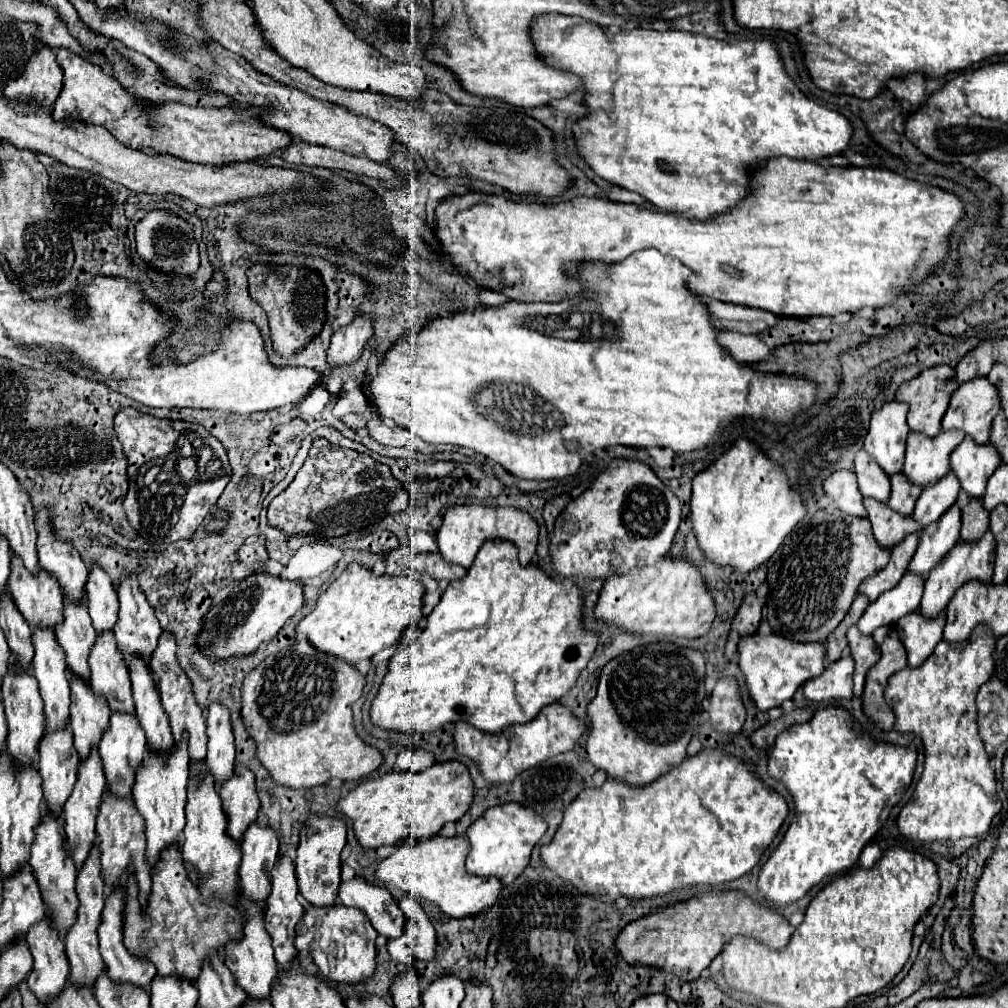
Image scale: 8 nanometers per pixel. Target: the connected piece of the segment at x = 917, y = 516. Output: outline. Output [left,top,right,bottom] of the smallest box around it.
[911,472,959,528]

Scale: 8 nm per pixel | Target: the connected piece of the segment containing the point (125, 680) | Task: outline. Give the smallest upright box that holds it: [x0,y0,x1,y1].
[89,632,133,714]

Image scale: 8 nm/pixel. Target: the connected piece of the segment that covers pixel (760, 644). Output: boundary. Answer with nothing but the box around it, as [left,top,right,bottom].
[737,636,825,712]

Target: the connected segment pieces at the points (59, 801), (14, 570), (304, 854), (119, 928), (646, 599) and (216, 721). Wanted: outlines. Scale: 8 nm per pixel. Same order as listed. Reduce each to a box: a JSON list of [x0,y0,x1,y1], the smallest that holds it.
[[37,732,77,814],[9,556,63,630],[295,816,347,908],[99,896,157,988],[595,558,715,642],[207,704,235,786]]

